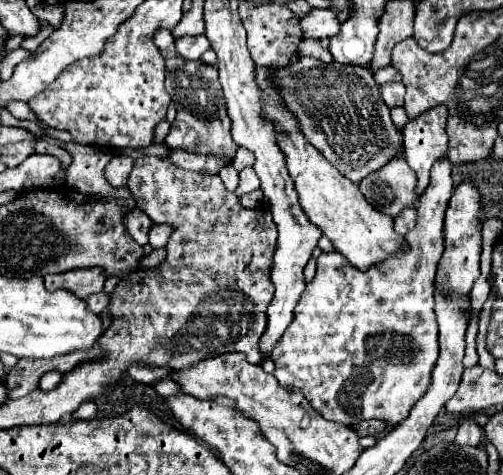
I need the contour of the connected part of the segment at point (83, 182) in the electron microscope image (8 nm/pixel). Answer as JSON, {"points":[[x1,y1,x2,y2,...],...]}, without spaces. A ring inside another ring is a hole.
{"points":[[61,143,63,151,71,155,71,165,67,167,67,185,97,197,133,197,129,189,113,189,105,179,105,165,111,161,111,151,95,145,79,145,79,143]]}

